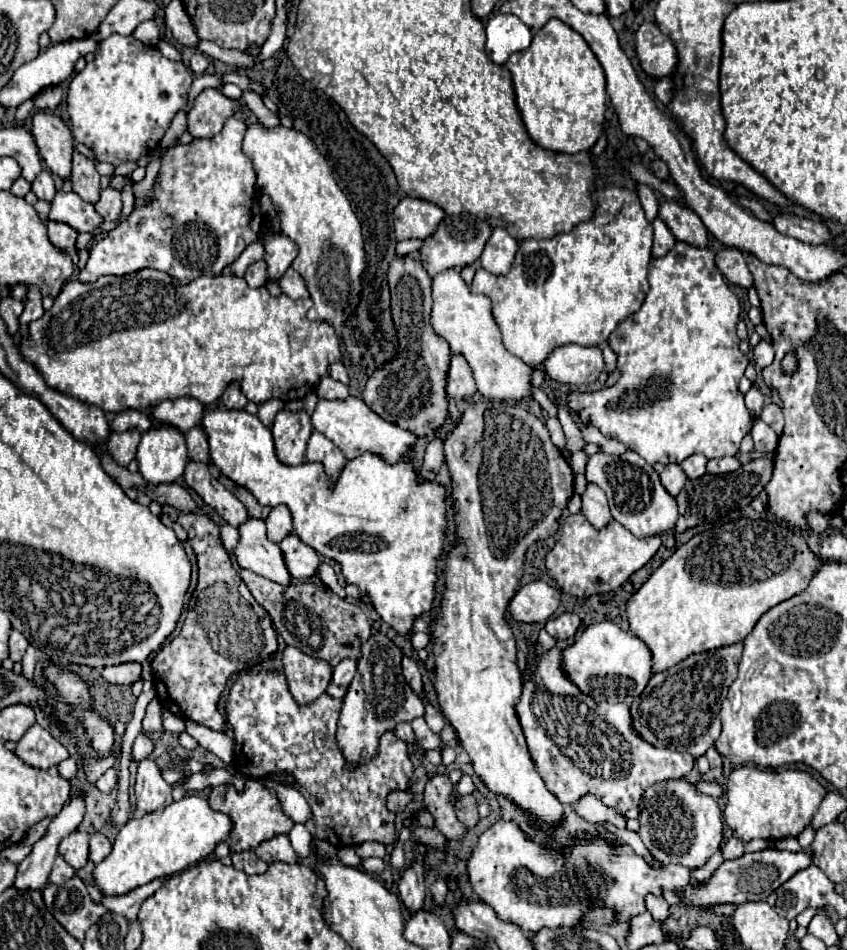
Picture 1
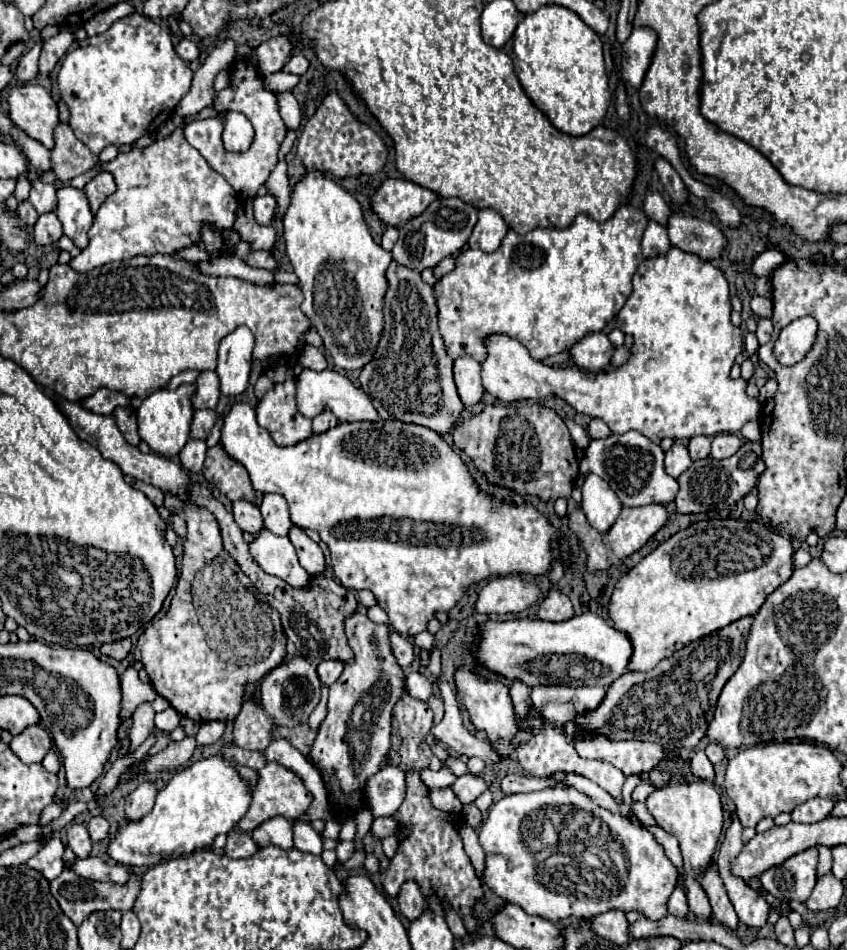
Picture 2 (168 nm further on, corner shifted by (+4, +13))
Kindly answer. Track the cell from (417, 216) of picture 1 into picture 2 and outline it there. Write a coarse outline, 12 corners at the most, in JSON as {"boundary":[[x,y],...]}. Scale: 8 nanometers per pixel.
{"boundary":[[388,179],[372,209],[390,227],[426,211],[438,195]]}

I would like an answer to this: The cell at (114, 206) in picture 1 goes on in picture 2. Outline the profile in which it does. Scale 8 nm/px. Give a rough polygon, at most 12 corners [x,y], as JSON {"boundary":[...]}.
{"boundary":[[102,171],[84,187],[96,213],[116,191],[112,173]]}

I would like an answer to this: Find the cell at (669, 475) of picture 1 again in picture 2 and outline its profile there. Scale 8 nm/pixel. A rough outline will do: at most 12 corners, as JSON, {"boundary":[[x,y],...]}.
{"boundary":[[674,441],[666,451],[664,469],[678,479],[692,459],[682,441]]}

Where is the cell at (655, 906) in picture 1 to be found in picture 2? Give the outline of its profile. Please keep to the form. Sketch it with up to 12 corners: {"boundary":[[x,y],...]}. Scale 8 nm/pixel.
{"boundary":[[680,887],[668,899],[668,913],[688,915],[686,893]]}

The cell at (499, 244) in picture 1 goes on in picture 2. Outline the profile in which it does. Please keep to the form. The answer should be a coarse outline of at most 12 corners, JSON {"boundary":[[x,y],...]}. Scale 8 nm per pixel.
{"boundary":[[480,209],[470,249],[492,253],[508,225],[494,209]]}

